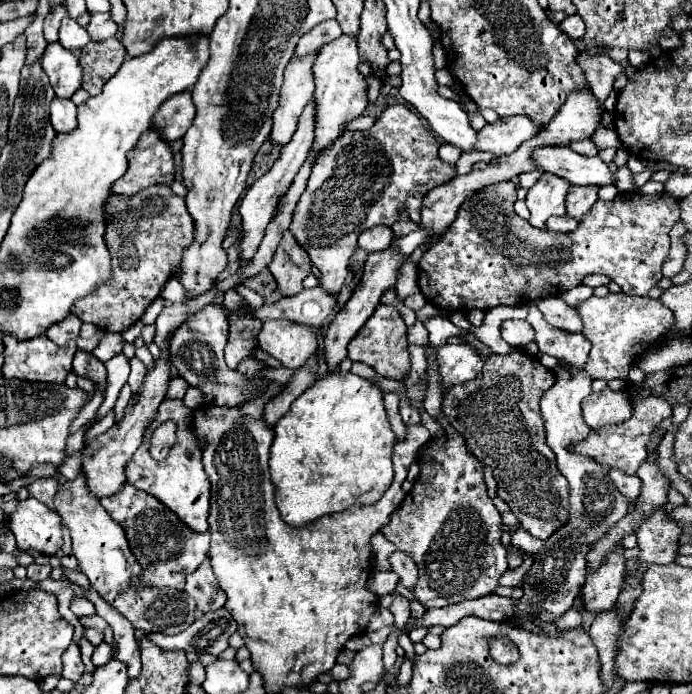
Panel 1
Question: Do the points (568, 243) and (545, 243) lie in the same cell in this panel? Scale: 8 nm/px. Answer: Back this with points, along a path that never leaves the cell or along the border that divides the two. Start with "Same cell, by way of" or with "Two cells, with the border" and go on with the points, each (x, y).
Same cell, by way of (556, 239)

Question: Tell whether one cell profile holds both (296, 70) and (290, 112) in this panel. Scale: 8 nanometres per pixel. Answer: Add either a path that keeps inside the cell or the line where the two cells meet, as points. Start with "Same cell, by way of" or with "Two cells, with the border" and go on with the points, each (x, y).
Same cell, by way of (293, 91)

